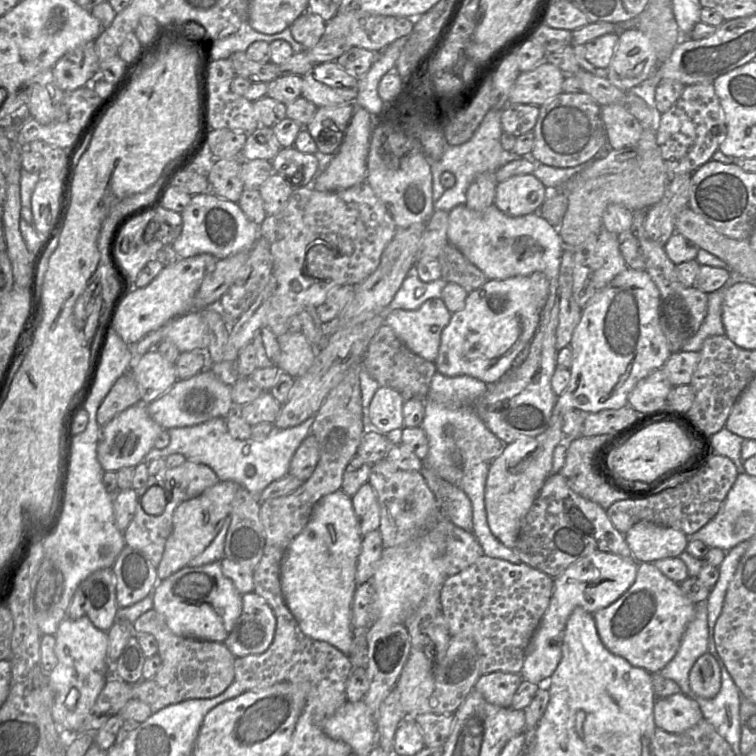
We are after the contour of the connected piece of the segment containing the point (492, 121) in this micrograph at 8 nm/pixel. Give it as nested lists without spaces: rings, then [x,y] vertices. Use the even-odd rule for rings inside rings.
[[[491,108],[468,141],[456,146],[446,145],[442,157],[437,161],[431,161],[435,209],[449,212],[458,205],[464,205],[469,185],[477,175],[484,172],[495,172],[507,163],[521,158],[513,151],[507,151],[502,147],[500,141],[503,132],[501,125],[502,111],[503,109]],[[444,172],[451,172],[455,175],[456,184],[451,189],[445,190],[441,184],[440,177]]]

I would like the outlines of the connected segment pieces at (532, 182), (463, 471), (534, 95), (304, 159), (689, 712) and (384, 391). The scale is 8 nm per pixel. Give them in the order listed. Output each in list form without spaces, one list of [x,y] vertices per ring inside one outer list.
[[[533,174],[515,175],[498,183],[494,204],[509,216],[525,216],[539,211],[550,192]]]
[[[436,372],[432,377],[430,390],[425,398],[425,413],[420,427],[425,431],[428,438],[429,451],[423,463],[432,469],[444,480],[459,486],[470,499],[472,504],[472,533],[480,543],[483,554],[491,558],[509,561],[513,564],[522,563],[520,558],[511,548],[504,546],[490,531],[487,523],[484,494],[487,475],[491,462],[498,457],[505,443],[495,436],[480,419],[474,408],[474,401],[485,394],[489,385],[478,379],[463,377],[448,377]]]
[[[543,60],[534,69],[520,72],[509,95],[509,104],[542,106],[562,93],[565,74]]]
[[[294,146],[282,147],[271,163],[274,172],[283,175],[293,188],[312,186],[323,168],[320,155],[300,152]]]
[[[680,693],[657,698],[653,708],[655,726],[665,732],[678,734],[703,719],[698,703]]]
[[[380,386],[367,409],[367,424],[383,434],[396,435],[403,427],[405,397],[396,389]]]

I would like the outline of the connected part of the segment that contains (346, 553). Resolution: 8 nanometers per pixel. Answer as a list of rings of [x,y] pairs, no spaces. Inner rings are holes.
[[[339,489],[322,497],[316,503],[308,523],[291,541],[280,565],[282,594],[302,632],[314,640],[324,641],[333,645],[347,657],[352,652],[352,600],[357,588],[355,574],[362,537],[352,498],[342,489]]]

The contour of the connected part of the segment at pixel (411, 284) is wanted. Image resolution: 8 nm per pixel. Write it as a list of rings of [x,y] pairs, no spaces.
[[[411,273],[403,281],[393,300],[386,307],[386,315],[395,309],[417,310],[425,301],[432,298],[441,298],[447,282],[442,278],[425,283]]]

